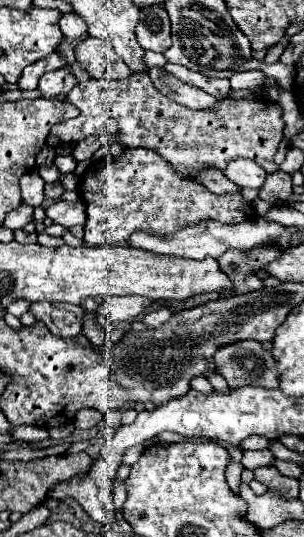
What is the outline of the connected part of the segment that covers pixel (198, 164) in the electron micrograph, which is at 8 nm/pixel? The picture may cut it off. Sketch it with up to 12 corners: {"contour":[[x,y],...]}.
{"contour":[[147,73],[93,79],[61,145],[115,135],[189,179],[249,157],[267,173],[285,123],[267,97],[193,111]]}

